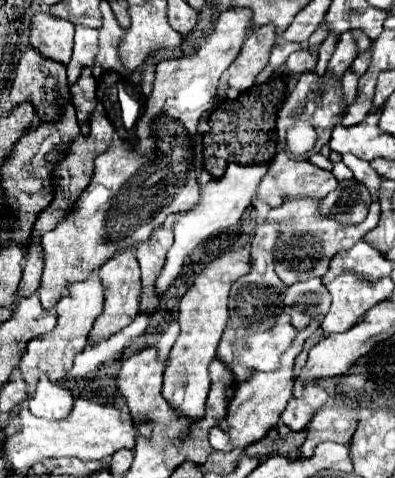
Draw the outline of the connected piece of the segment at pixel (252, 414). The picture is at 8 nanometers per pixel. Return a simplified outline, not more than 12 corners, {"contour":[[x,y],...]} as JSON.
{"contour":[[298,331],[280,369],[238,385],[228,429],[214,427],[216,451],[248,447],[278,423],[292,397]]}

